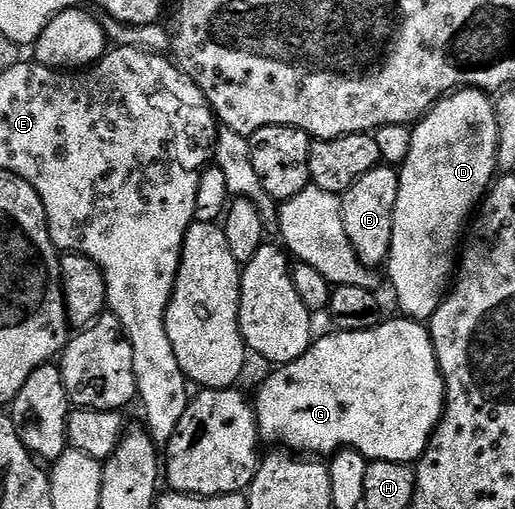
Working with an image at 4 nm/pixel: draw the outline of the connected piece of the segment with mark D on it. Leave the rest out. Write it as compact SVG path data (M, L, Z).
M460 88L459 91L444 96L414 125L409 158L405 158L398 169L399 189L397 206L393 210L393 238L385 261L387 276L395 291L395 300L404 317L427 322L439 309L457 268L457 253L460 251L465 229L486 196L487 189L496 179L498 166L495 105L492 97L478 88Z

